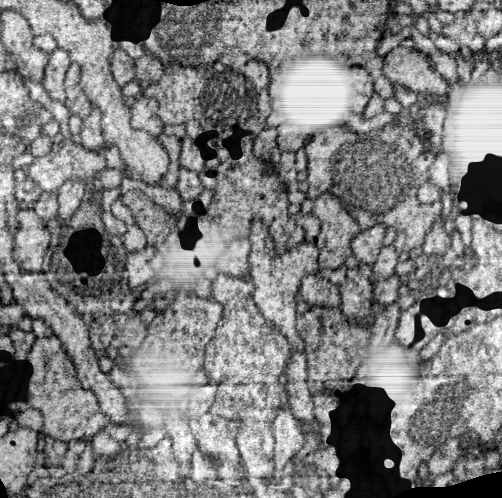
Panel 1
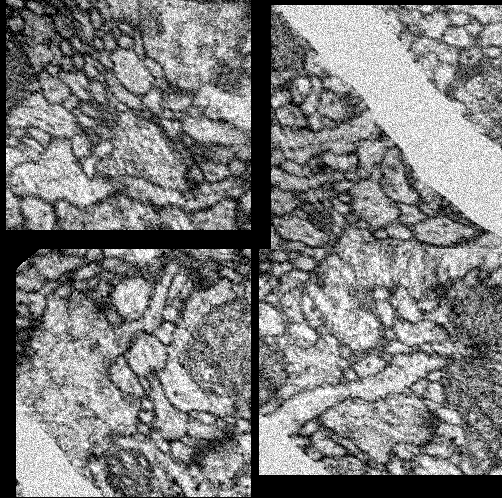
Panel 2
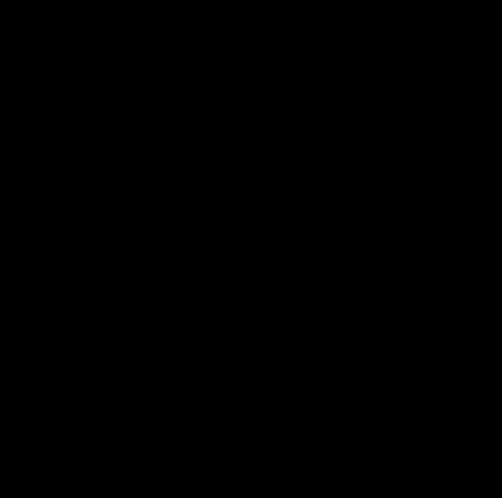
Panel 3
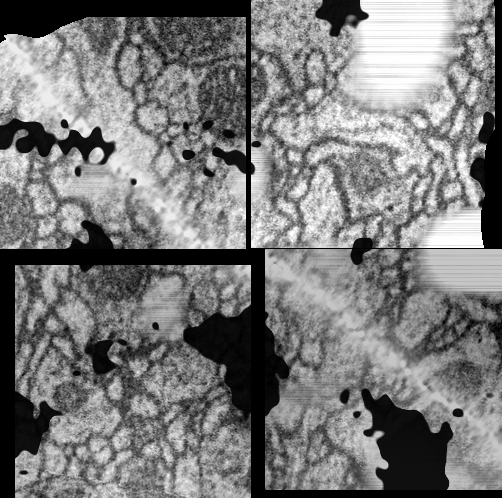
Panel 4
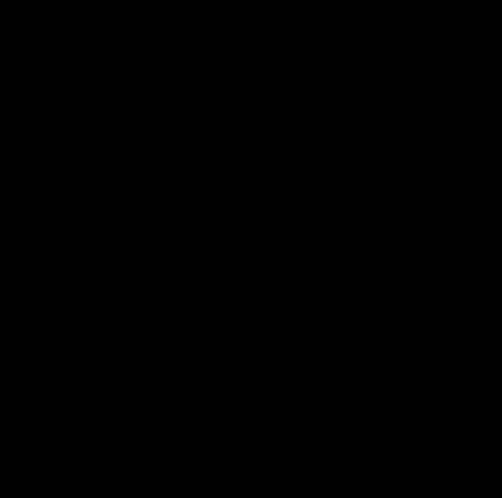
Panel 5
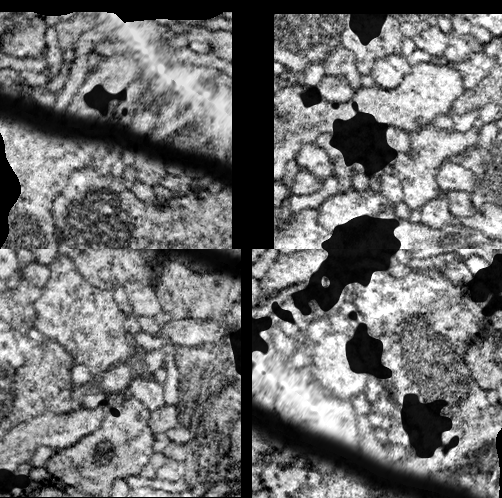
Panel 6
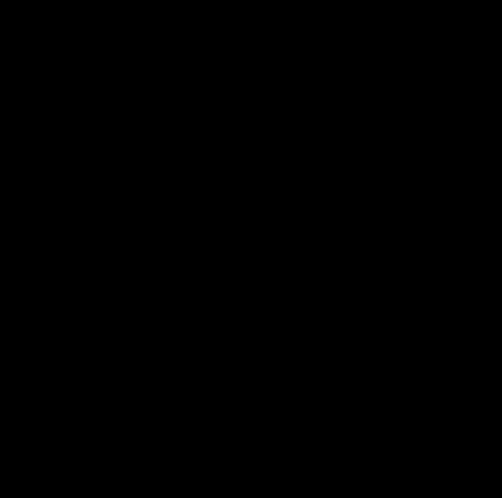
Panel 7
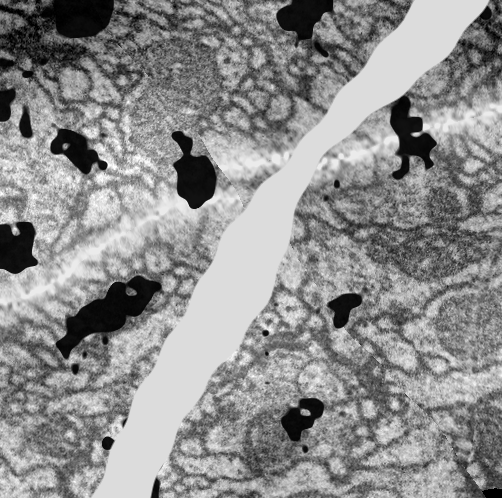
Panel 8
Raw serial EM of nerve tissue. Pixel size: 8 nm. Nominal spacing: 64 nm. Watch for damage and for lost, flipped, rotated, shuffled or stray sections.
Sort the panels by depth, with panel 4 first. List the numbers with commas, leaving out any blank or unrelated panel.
4, 6, 1, 2, 8

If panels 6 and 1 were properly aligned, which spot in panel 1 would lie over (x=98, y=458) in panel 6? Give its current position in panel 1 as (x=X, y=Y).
(x=53, y=388)

